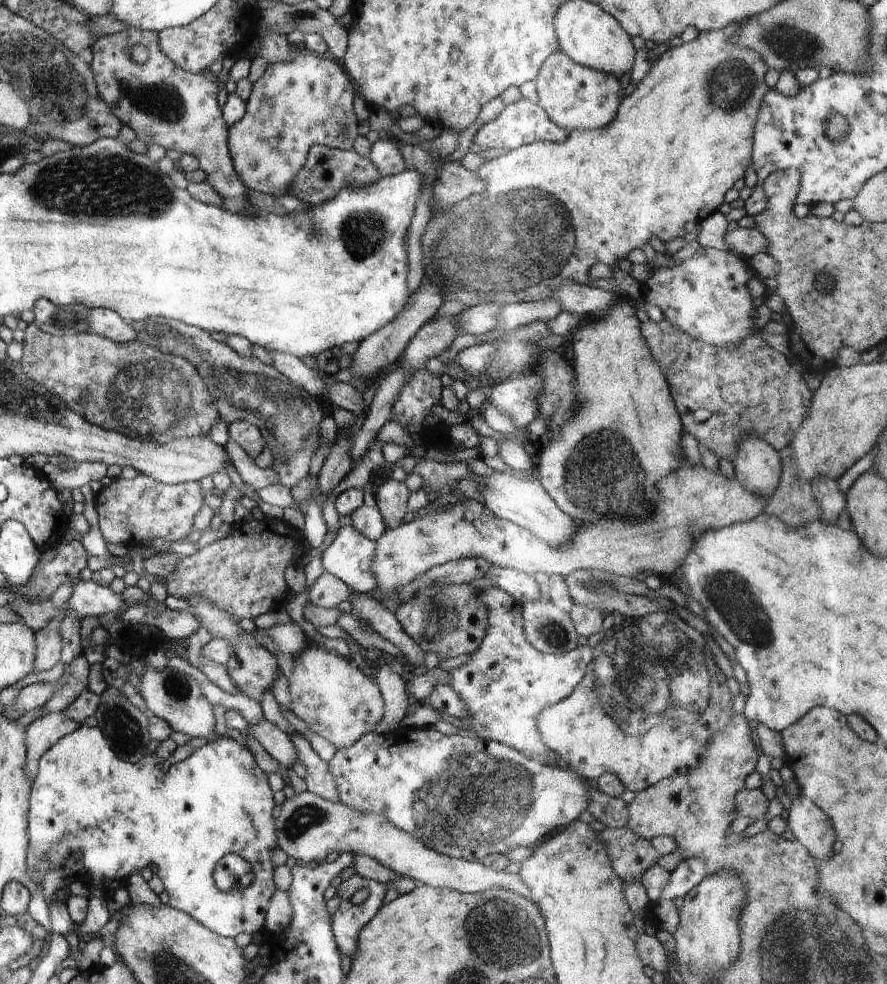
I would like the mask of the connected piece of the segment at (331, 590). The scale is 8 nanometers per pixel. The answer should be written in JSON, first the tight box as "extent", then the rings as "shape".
{"extent":[309,570,354,609],"shape":[[[325,570],[310,588],[309,601],[318,608],[336,609],[338,604],[354,595],[345,582]]]}

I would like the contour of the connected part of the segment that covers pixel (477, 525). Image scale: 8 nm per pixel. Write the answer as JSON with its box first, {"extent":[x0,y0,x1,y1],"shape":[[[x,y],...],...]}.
{"extent":[370,462,770,596],"shape":[[[688,462],[682,464],[676,472],[664,476],[656,484],[660,500],[656,502],[656,510],[644,518],[648,522],[636,522],[636,524],[626,524],[626,522],[596,522],[596,524],[576,524],[574,534],[570,542],[562,546],[550,546],[546,540],[530,534],[528,530],[520,528],[517,524],[506,519],[498,518],[492,514],[485,504],[475,499],[459,499],[454,504],[449,504],[447,510],[436,512],[425,511],[422,516],[416,517],[409,523],[404,523],[400,528],[385,527],[384,534],[376,541],[376,556],[370,566],[372,574],[376,576],[378,582],[377,590],[382,590],[384,594],[392,596],[392,592],[400,590],[402,586],[410,584],[422,573],[432,567],[440,566],[445,562],[455,561],[461,558],[484,558],[490,564],[513,568],[526,574],[534,575],[536,572],[544,572],[549,577],[554,575],[566,576],[580,569],[592,569],[597,572],[612,573],[618,576],[637,578],[643,574],[667,575],[669,578],[675,574],[676,570],[682,566],[689,546],[705,530],[716,530],[718,528],[730,526],[740,522],[748,522],[755,516],[764,512],[770,494],[768,496],[758,496],[733,478],[724,476],[719,470],[708,470],[702,464],[692,465]]]}

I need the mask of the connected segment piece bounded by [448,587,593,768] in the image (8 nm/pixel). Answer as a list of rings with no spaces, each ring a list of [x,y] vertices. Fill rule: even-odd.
[[[498,587],[483,589],[480,591],[480,600],[488,609],[488,629],[480,646],[468,656],[468,661],[459,667],[453,668],[448,674],[448,684],[464,702],[464,710],[468,710],[466,718],[458,718],[466,729],[458,727],[461,734],[496,741],[506,746],[511,746],[524,754],[526,758],[533,758],[551,767],[567,768],[566,762],[560,754],[548,748],[544,744],[542,729],[537,726],[537,718],[540,712],[552,708],[558,702],[562,702],[574,690],[574,687],[584,678],[588,663],[592,660],[592,650],[588,645],[577,646],[574,650],[554,656],[544,654],[536,650],[524,634],[524,619],[522,616],[522,604],[511,594],[500,590]]]

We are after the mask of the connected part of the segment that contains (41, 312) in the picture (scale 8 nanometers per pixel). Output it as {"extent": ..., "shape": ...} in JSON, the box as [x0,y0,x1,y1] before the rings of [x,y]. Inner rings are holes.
{"extent":[33,300,90,336],"shape":[[[48,300],[36,302],[33,323],[42,332],[52,336],[74,336],[78,333],[88,333],[90,310],[86,306],[66,305],[54,306]]]}

